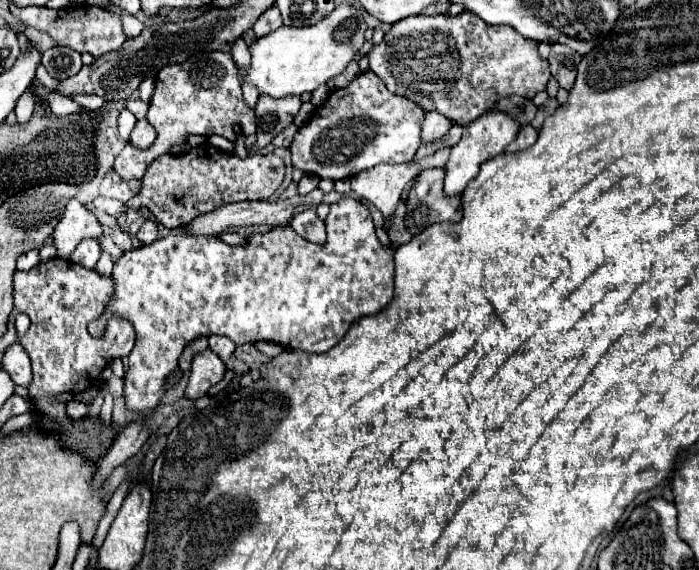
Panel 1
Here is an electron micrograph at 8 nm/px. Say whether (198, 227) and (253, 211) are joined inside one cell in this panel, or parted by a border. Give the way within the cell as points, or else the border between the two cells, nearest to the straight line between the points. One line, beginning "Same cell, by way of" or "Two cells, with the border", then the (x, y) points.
Same cell, by way of (225, 218)

